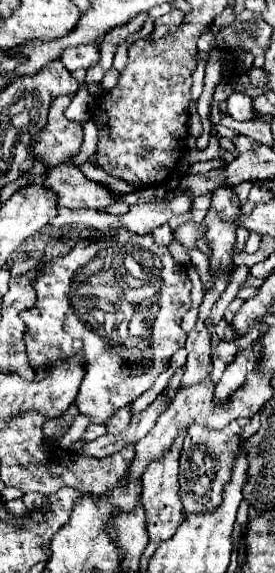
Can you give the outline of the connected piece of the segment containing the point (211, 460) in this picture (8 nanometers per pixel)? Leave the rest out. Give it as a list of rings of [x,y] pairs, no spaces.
[[[238,421],[230,423],[220,431],[212,431],[200,425],[192,425],[184,447],[180,453],[180,499],[184,505],[184,515],[188,513],[212,513],[222,501],[224,485],[232,473],[232,465],[236,461],[238,445],[240,445],[242,427]]]

